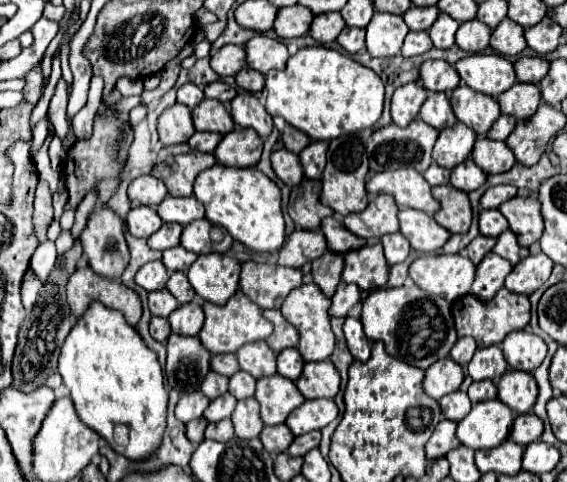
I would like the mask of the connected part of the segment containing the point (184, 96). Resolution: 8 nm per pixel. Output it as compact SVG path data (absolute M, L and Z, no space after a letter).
M188 82L188 84L184 84L184 86L178 88L178 102L186 104L188 108L198 106L198 102L202 98L204 98L204 92L196 84L192 84L192 82Z

